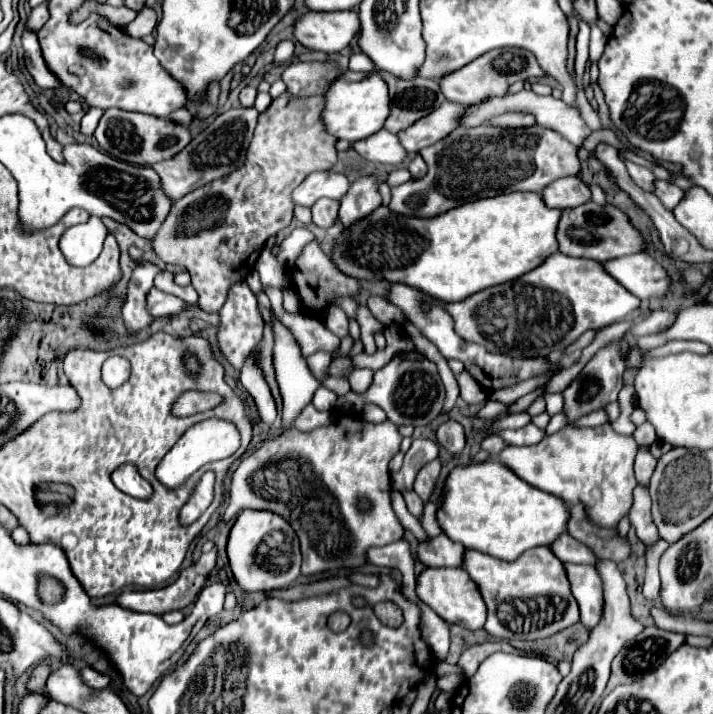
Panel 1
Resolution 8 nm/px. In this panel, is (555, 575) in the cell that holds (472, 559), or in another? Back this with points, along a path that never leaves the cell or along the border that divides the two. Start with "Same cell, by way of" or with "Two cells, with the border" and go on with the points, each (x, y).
Same cell, by way of (519, 567)

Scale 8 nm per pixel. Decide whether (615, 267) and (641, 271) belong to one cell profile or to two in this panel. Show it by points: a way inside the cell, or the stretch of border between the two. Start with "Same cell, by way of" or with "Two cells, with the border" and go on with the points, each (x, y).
Same cell, by way of (629, 274)

